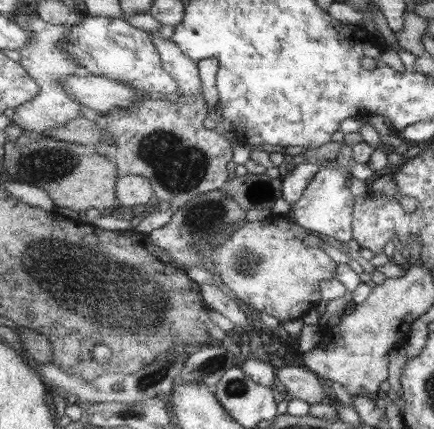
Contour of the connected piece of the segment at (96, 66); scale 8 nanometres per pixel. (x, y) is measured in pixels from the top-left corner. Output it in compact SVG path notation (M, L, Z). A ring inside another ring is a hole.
M86 16L77 23L70 32L70 37L61 41L62 47L70 54L83 68L83 72L93 76L106 76L121 84L128 84L141 92L145 97L149 92L160 92L167 94L178 94L180 82L164 67L160 52L157 50L154 38L150 31L141 30L129 24L122 18L109 18L108 16Z

